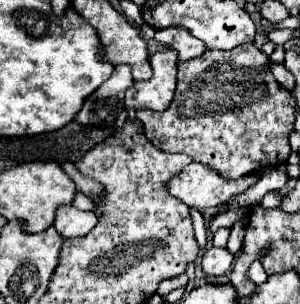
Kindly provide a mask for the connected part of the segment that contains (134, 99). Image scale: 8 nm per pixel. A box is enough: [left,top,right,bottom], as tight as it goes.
[125,49,177,111]

